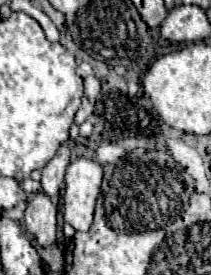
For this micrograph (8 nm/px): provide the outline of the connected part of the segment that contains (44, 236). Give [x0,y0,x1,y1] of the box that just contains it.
[24,192,56,246]

